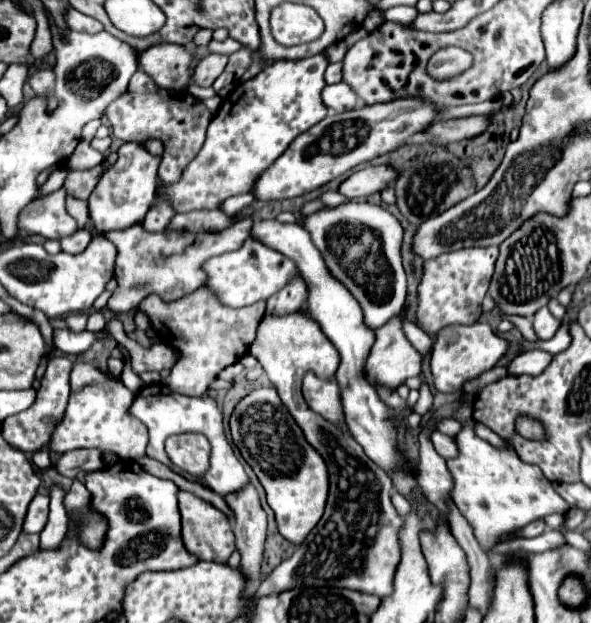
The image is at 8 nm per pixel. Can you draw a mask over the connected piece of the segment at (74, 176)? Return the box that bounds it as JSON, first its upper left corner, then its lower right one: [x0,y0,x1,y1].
[64,154,116,200]

